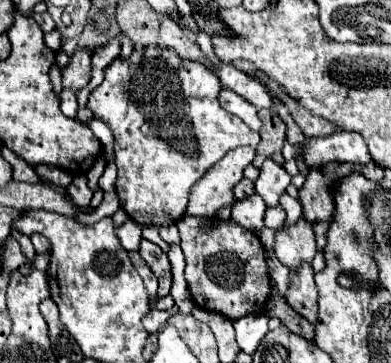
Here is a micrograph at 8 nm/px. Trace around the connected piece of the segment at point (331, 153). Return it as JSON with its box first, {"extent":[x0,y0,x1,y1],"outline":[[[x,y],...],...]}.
{"extent":[283,131,371,169],"outline":[[[339,131],[337,135],[325,135],[325,137],[307,137],[299,145],[285,143],[283,157],[287,161],[301,157],[309,169],[333,161],[353,165],[365,165],[371,161],[363,135],[355,131]]]}

